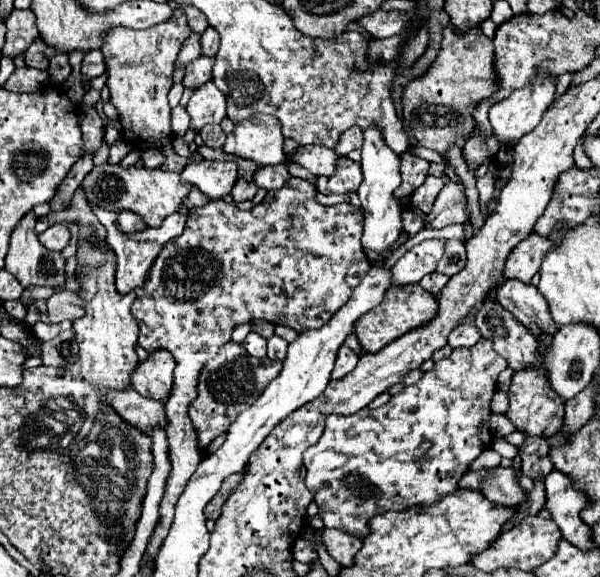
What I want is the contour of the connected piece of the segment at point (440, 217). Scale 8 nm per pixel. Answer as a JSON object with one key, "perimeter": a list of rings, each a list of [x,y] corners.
{"perimeter":[[[452,181],[444,185],[438,193],[432,211],[426,215],[426,227],[446,227],[452,223],[466,223],[470,219],[470,211],[466,205],[466,193],[462,181]]]}

